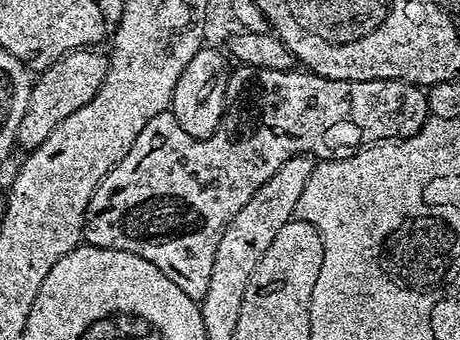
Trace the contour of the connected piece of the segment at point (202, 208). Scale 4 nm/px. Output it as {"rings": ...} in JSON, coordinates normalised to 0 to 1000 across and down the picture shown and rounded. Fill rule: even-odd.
{"rings":[[[520,191],[515,203],[517,209],[511,218],[507,209],[504,218],[504,285],[498,291],[491,335],[483,347],[483,362],[474,368],[472,388],[457,406],[420,406],[409,400],[409,388],[400,388],[400,376],[391,376],[376,332],[363,329],[330,341],[330,353],[322,353],[322,365],[313,365],[313,388],[304,388],[304,400],[296,400],[296,424],[287,424],[287,435],[278,435],[278,459],[270,459],[270,471],[261,471],[261,482],[252,482],[252,494],[243,494],[243,506],[235,506],[235,518],[222,524],[222,538],[213,544],[191,600],[187,653],[178,665],[185,721],[287,741],[296,753],[339,776],[339,788],[348,788],[348,800],[357,800],[357,812],[365,812],[365,824],[374,824],[374,835],[383,835],[383,847],[391,847],[391,859],[417,871],[417,882],[426,891],[437,891],[441,871],[452,859],[452,824],[461,824],[461,765],[470,765],[470,726],[478,721],[478,694],[487,694],[487,671],[496,671],[504,635],[513,635],[513,624],[522,624],[522,612],[530,612],[530,600],[539,600],[539,588],[548,588],[548,576],[557,576],[565,541],[574,541],[574,529],[583,529],[583,518],[591,518],[591,506],[600,506],[600,494],[609,494],[609,482],[617,482],[628,465],[641,465],[648,453],[680,459],[702,476],[757,465],[763,453],[800,429],[891,406],[898,394],[915,388],[926,350],[937,344],[935,309],[926,291],[928,268],[920,256],[898,253],[893,241],[835,235],[833,229],[791,235],[789,241],[713,235],[693,218],[659,212],[648,200],[593,209],[589,200]]]}

